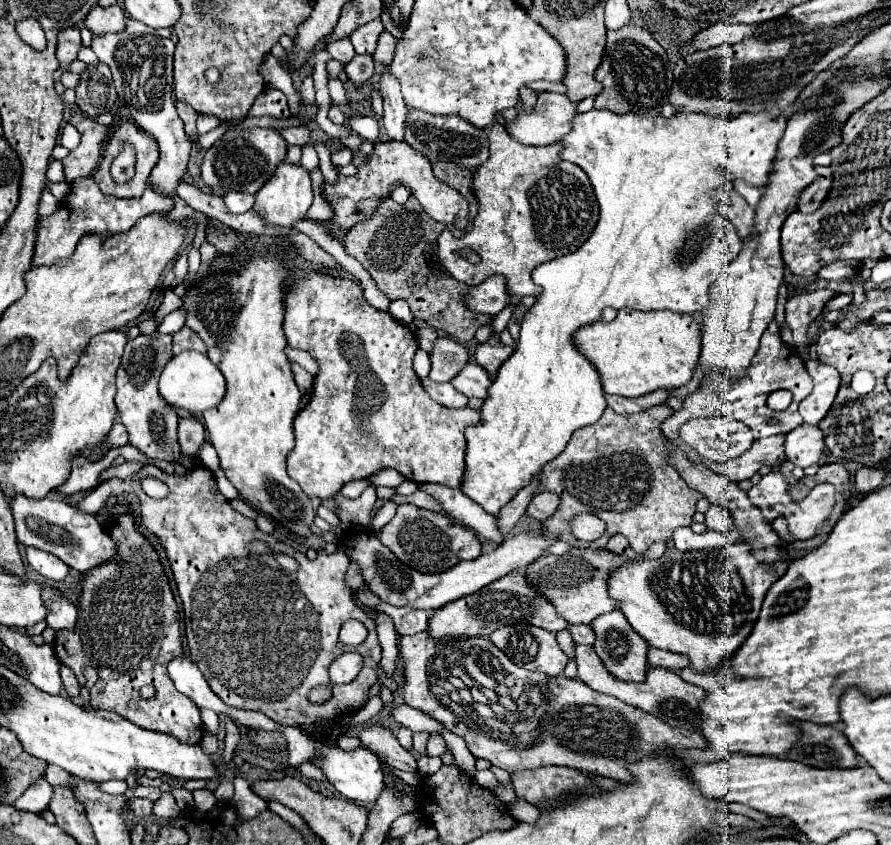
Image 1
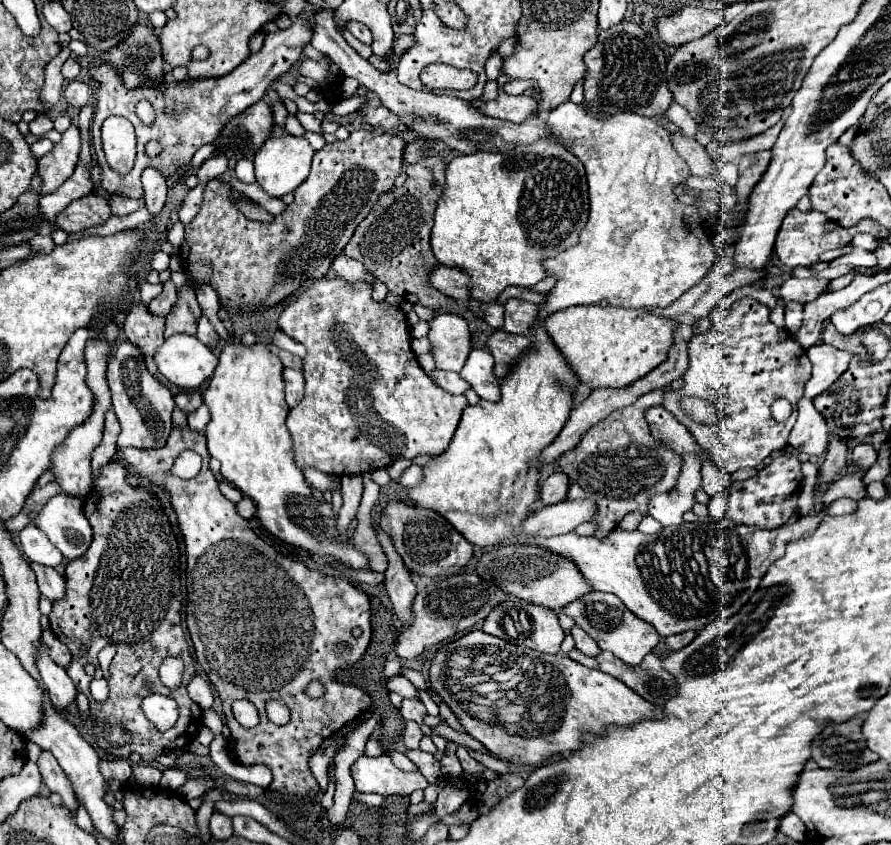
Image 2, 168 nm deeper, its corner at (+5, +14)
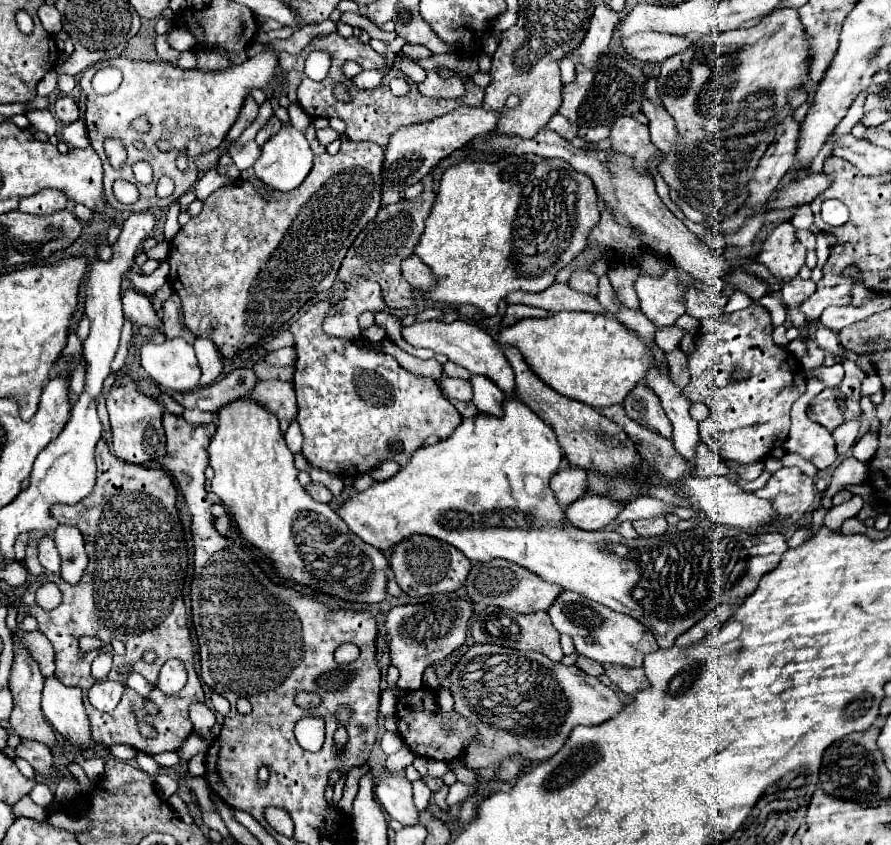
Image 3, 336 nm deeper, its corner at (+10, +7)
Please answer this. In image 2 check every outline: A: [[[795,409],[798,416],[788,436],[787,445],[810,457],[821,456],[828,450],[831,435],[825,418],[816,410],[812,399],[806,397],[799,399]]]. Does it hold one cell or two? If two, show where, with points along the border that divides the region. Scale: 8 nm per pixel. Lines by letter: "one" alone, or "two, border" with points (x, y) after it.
A: one

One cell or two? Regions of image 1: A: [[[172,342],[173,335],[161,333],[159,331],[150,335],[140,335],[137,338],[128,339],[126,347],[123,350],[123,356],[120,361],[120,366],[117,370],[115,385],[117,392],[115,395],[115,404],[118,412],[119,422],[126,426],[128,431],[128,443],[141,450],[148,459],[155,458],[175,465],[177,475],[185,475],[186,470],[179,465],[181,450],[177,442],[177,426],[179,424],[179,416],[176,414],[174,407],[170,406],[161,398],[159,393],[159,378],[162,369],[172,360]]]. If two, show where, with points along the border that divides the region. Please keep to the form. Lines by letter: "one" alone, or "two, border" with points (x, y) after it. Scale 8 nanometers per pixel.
A: one

